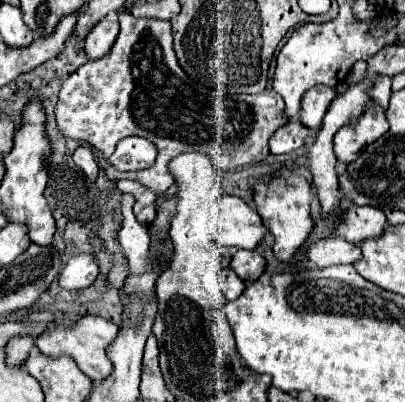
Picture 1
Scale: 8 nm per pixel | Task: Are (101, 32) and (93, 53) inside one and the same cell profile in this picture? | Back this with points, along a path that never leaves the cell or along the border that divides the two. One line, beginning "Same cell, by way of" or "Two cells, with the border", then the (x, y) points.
Same cell, by way of (97, 49)

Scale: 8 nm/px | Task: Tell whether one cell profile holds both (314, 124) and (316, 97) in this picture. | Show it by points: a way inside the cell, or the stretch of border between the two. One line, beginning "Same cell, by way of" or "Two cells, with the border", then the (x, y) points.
Same cell, by way of (310, 109)

